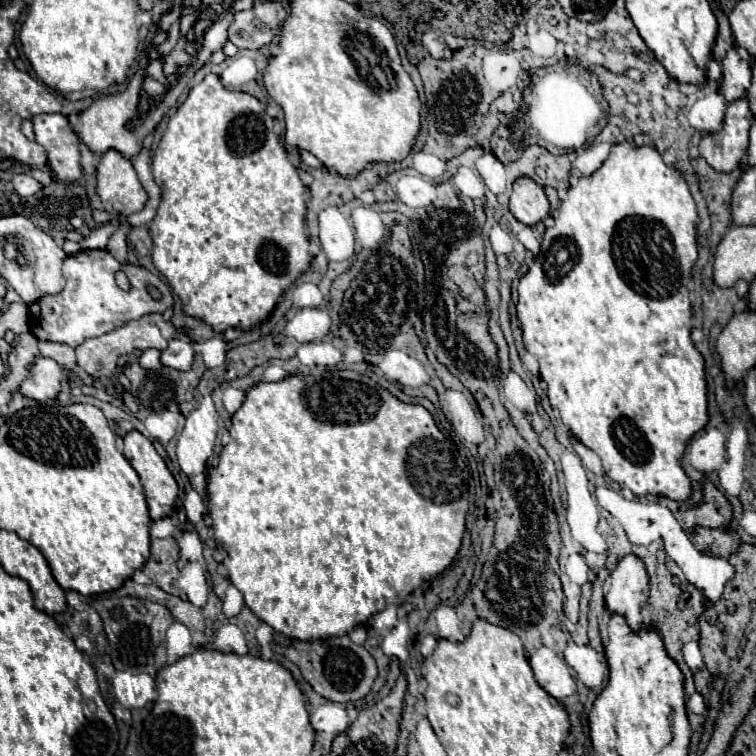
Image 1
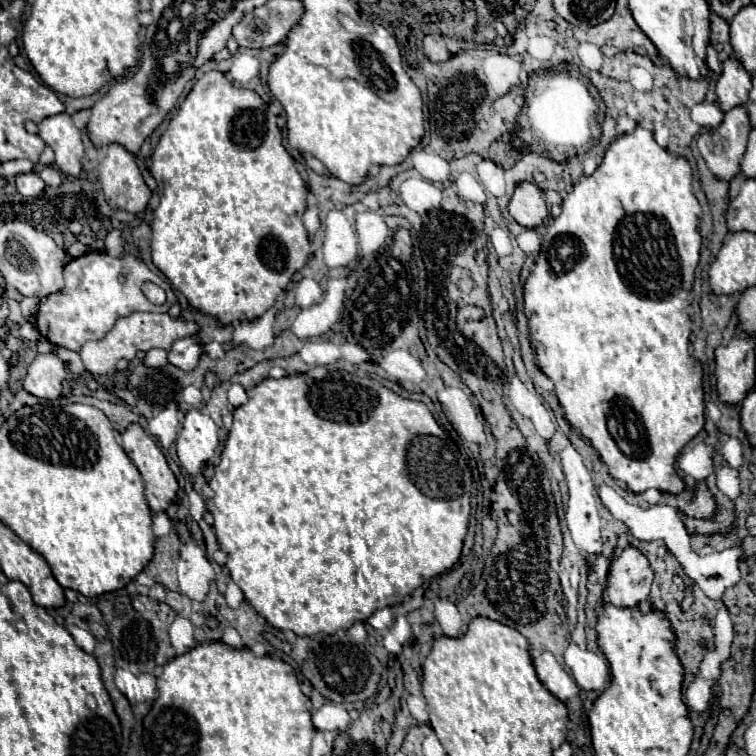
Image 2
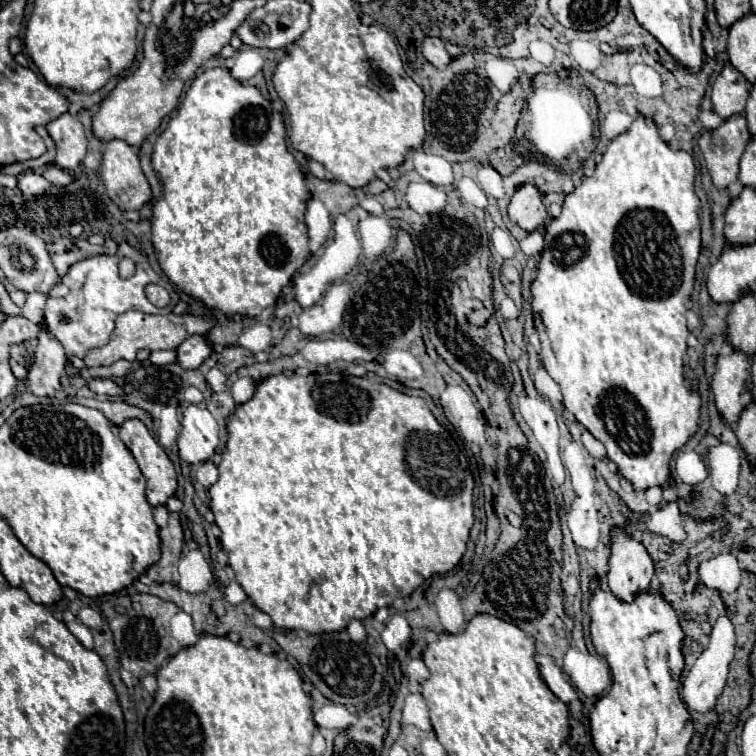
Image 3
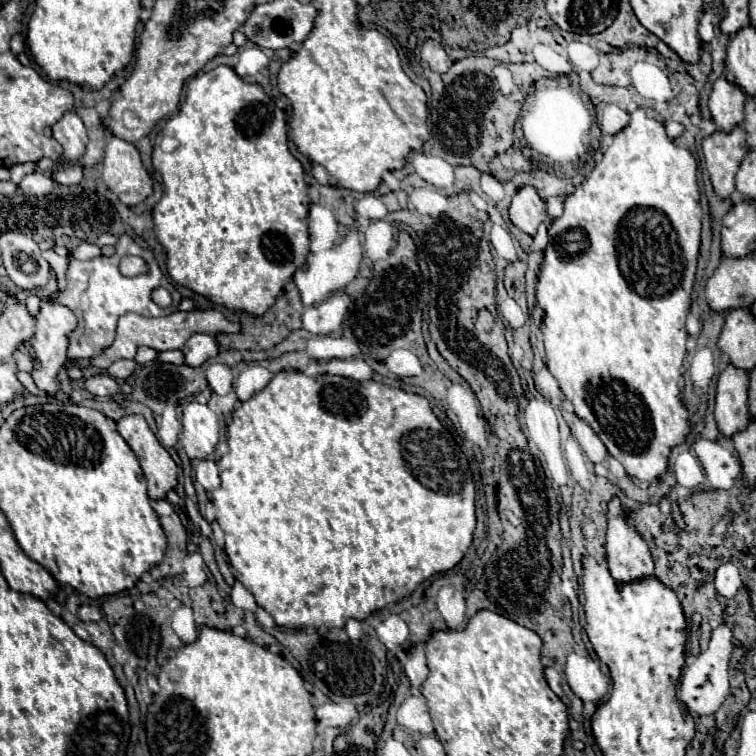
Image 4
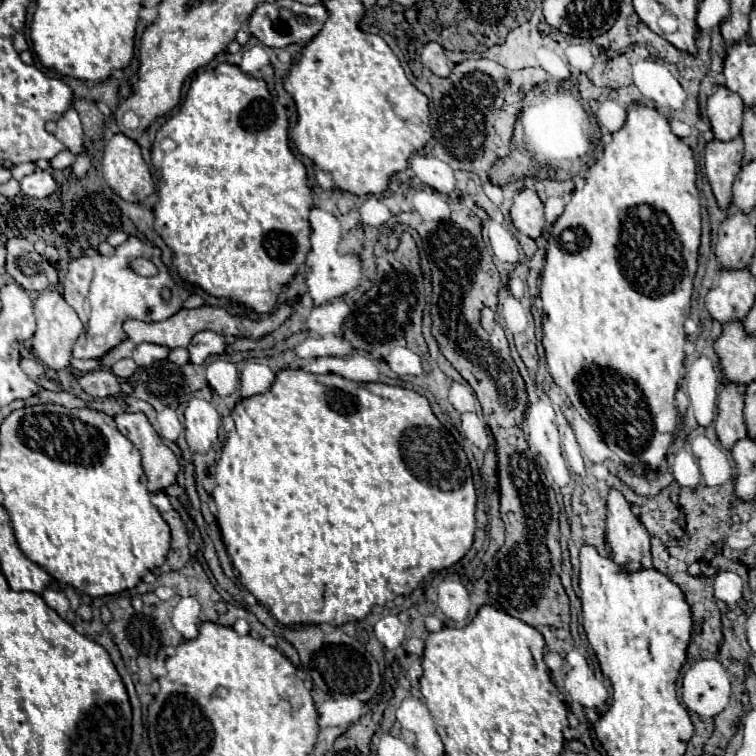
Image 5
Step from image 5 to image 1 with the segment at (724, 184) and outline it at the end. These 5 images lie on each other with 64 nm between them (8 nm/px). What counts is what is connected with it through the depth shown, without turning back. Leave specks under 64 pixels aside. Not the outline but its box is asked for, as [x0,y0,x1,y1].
[700,98,754,172]

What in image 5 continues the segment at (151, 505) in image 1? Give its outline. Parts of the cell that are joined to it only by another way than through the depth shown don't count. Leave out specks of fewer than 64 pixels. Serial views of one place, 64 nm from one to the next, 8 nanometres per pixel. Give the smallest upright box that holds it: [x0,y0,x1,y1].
[114,414,180,494]

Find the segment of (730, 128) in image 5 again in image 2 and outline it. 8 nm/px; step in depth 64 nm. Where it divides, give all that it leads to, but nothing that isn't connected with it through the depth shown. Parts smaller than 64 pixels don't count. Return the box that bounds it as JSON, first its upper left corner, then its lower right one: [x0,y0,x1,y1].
[716,56,752,112]

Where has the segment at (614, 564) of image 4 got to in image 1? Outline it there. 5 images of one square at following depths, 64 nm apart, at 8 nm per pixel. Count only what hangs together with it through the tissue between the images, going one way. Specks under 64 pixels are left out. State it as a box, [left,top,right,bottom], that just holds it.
[606,556,648,630]

